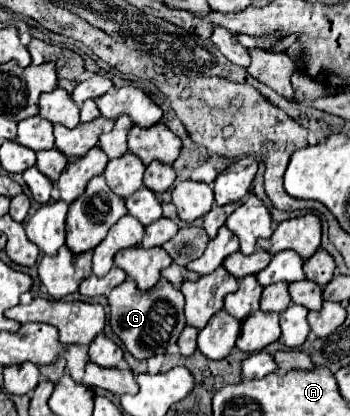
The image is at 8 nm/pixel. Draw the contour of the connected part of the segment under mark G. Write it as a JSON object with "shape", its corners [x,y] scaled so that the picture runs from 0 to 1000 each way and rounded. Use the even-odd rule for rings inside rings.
{"shape":[[[366,668],[309,707],[309,726],[320,793],[349,813],[354,837],[389,861],[429,861],[474,846],[474,837],[509,817],[520,788],[531,784],[520,702],[463,668],[429,697],[389,692],[383,673]]]}

